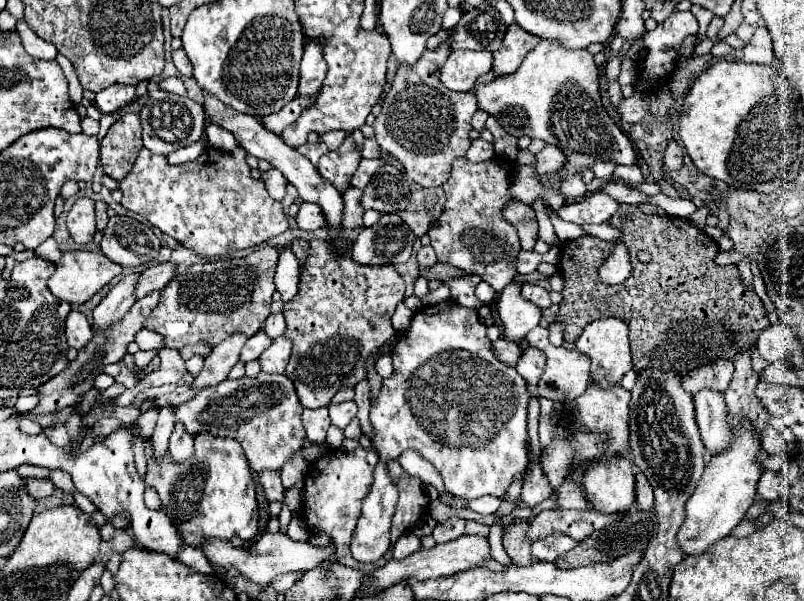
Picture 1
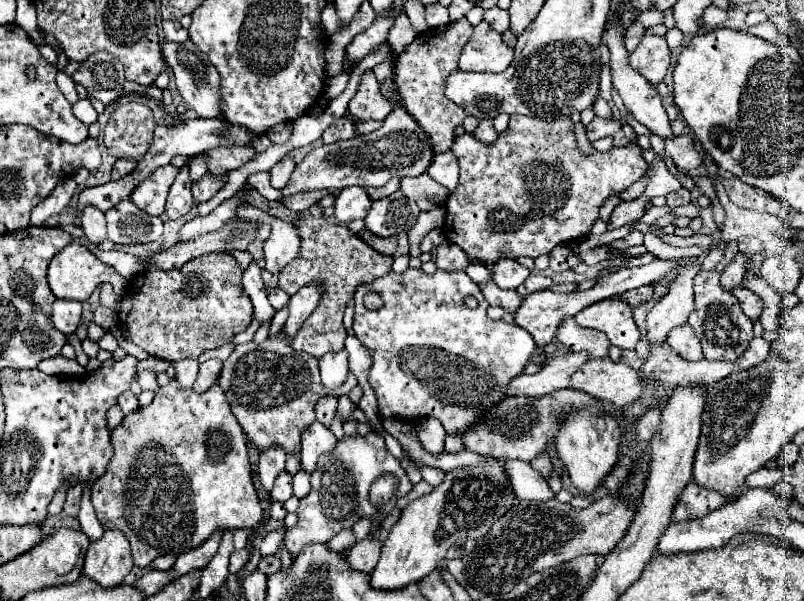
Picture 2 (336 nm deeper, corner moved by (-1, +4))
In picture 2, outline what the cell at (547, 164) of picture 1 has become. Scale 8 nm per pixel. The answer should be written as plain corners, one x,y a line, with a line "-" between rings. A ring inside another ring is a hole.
594,116
594,120
586,126
586,136
588,136
590,142
596,142
596,140
600,140
600,138
614,136
614,134
620,130
620,126
622,126
622,124
620,124
618,120
614,120
614,118
606,120
606,118

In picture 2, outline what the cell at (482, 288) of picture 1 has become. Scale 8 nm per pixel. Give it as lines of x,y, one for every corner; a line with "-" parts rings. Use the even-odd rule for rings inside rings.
472,262
468,268
466,268
466,274
478,284
478,286
484,286
492,280
492,274
488,270
488,266
484,264
478,264
478,262

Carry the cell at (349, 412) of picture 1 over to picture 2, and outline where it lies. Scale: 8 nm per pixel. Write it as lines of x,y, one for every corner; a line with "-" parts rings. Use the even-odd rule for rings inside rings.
326,354
326,358
320,360
320,374
322,374
322,386
328,392
338,390
348,376
348,354

